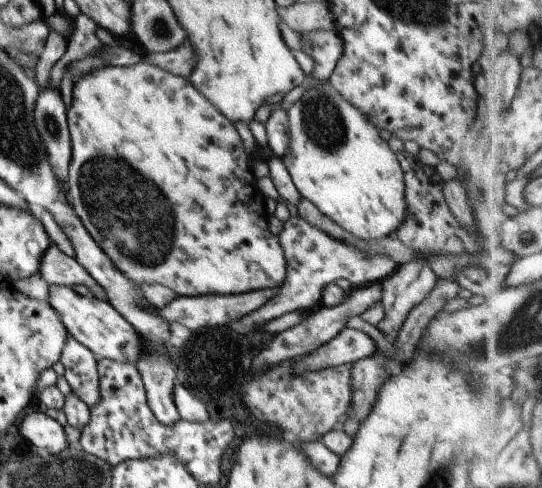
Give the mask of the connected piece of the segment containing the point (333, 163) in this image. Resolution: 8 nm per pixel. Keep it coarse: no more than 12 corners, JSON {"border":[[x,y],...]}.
{"border":[[328,80],[287,110],[302,198],[362,239],[406,216],[397,155]]}

